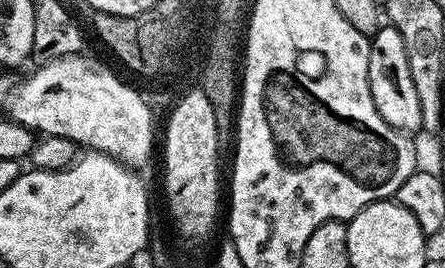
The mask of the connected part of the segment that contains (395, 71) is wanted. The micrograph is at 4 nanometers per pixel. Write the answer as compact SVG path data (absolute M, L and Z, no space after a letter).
M383 26L375 36L369 37L370 53L368 54L368 78L372 90L372 102L380 110L380 118L396 130L414 134L422 128L420 114L420 97L412 82L412 70L408 70L408 50L404 50L404 38L400 30L392 26Z

